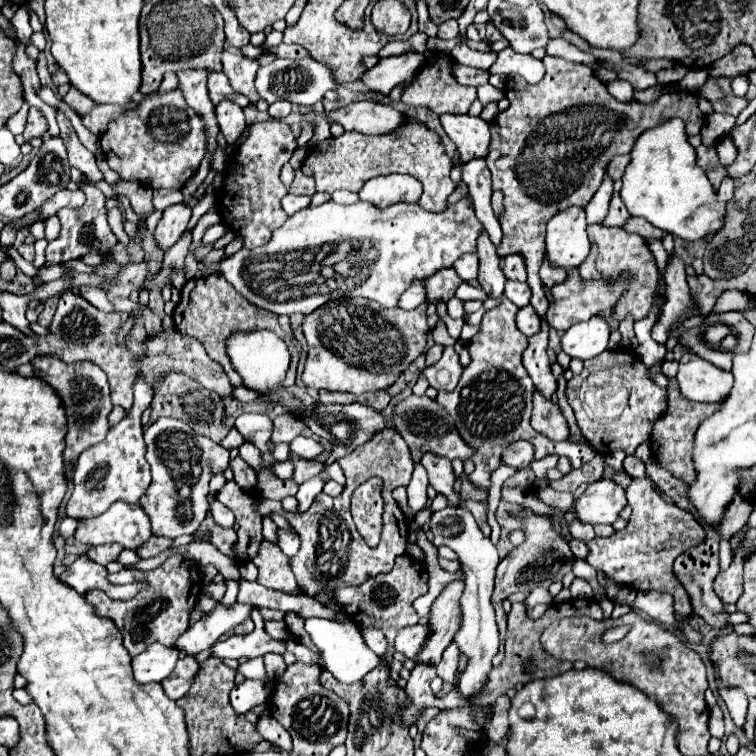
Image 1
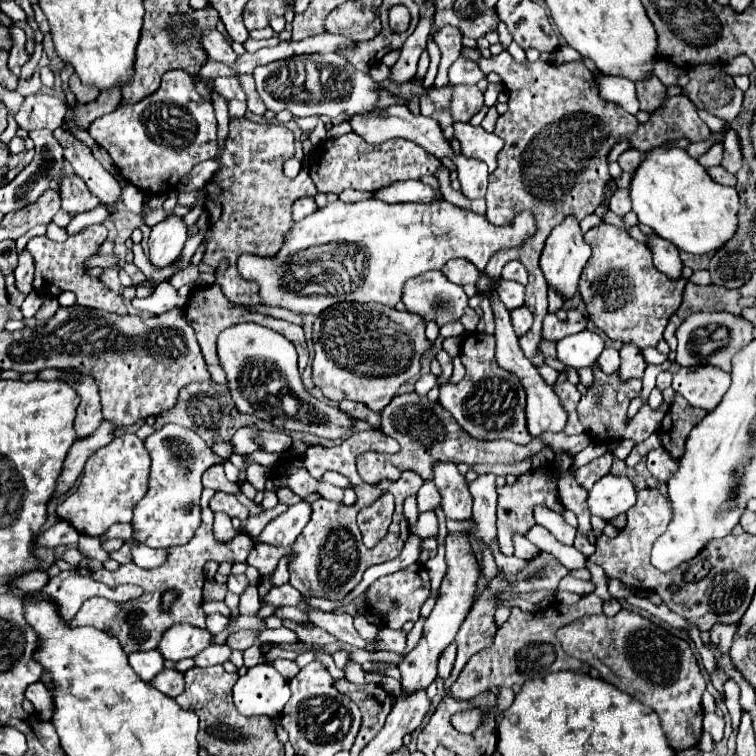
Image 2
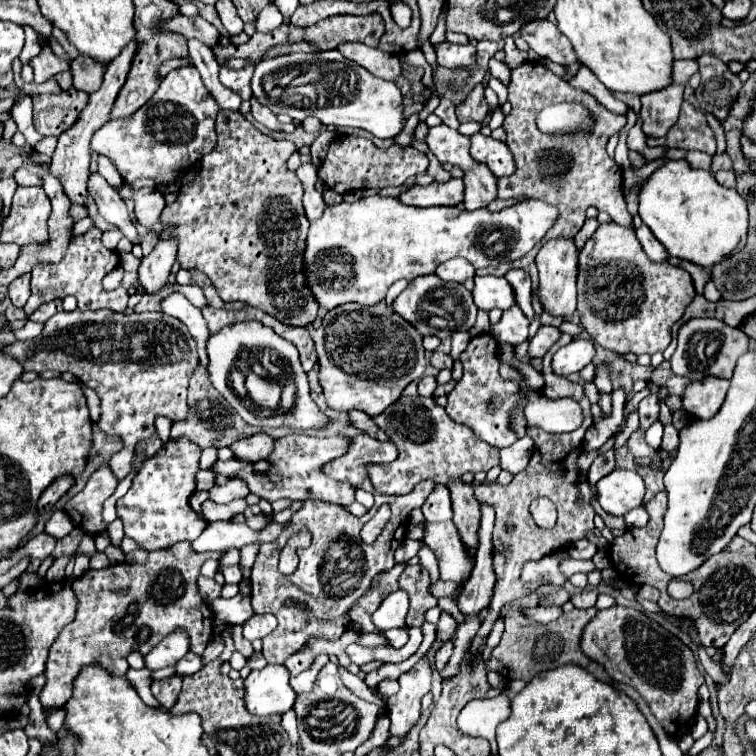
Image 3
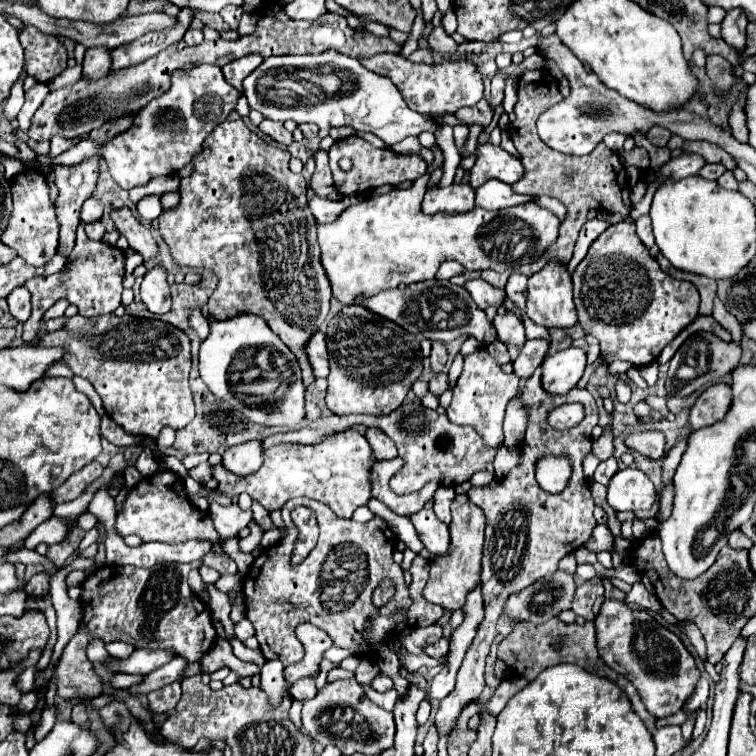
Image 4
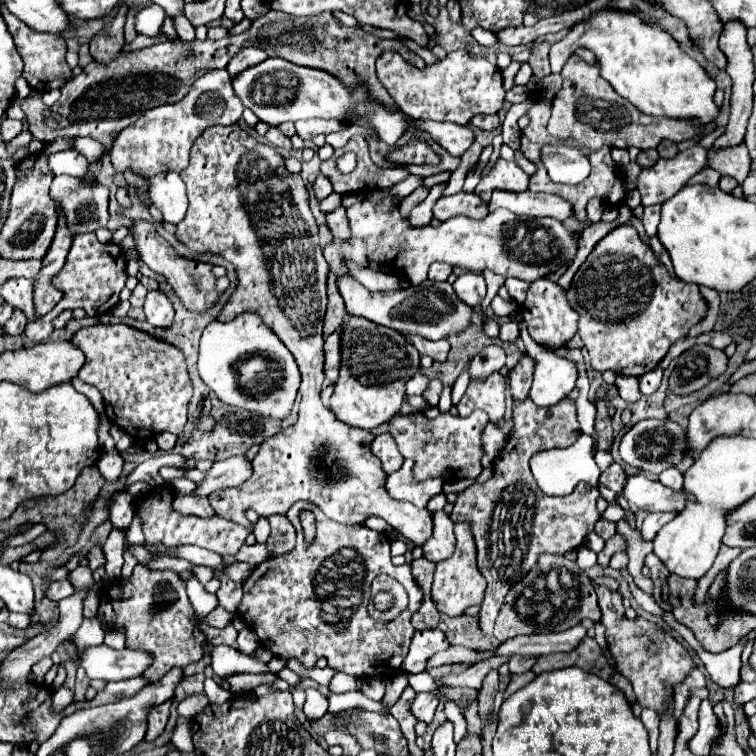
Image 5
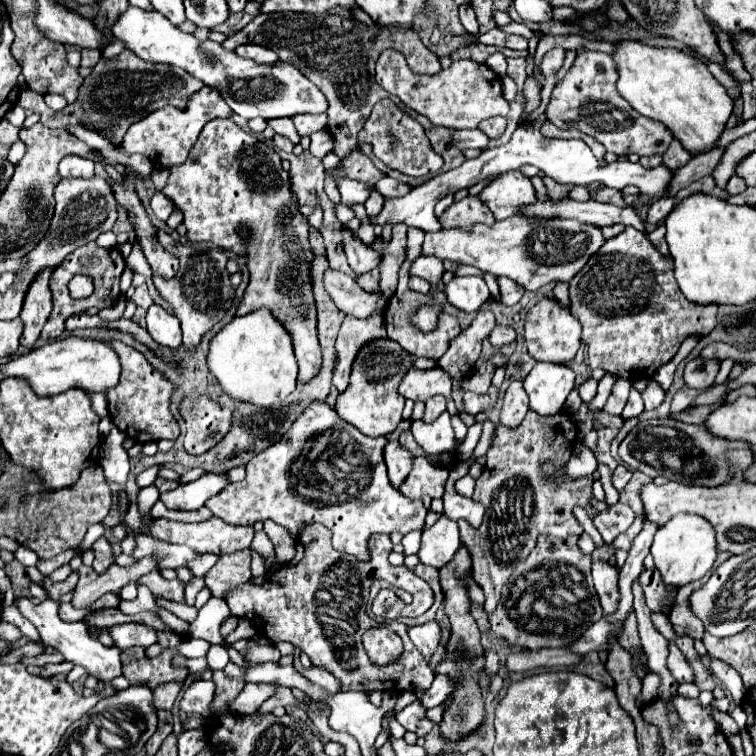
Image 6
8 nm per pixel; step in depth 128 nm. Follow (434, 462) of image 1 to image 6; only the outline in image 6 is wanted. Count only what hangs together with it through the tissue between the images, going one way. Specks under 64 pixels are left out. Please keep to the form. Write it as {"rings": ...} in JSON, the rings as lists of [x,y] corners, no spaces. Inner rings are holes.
{"rings":[[[460,548],[456,552],[456,556],[452,558],[452,562],[440,570],[440,584],[444,590],[446,614],[452,624],[452,632],[450,632],[450,638],[446,644],[446,652],[434,668],[434,676],[444,674],[456,684],[454,690],[444,700],[444,716],[440,722],[440,736],[450,742],[470,736],[484,724],[484,718],[486,718],[484,696],[482,696],[482,688],[478,686],[478,676],[484,672],[484,648],[480,646],[480,630],[476,626],[476,620],[470,614],[468,588],[462,580],[470,568],[472,568],[472,560],[470,560],[468,552],[464,552],[464,548]]]}

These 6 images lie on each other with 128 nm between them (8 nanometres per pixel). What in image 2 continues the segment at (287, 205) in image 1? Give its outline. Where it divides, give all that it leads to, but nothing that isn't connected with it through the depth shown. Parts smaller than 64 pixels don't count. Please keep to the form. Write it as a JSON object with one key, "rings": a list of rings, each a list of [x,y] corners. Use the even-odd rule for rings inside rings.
{"rings":[[[302,198],[302,200],[296,200],[296,204],[294,204],[292,208],[294,208],[292,214],[294,214],[296,220],[302,220],[302,218],[306,218],[306,216],[310,216],[312,212],[318,210],[314,198]]]}

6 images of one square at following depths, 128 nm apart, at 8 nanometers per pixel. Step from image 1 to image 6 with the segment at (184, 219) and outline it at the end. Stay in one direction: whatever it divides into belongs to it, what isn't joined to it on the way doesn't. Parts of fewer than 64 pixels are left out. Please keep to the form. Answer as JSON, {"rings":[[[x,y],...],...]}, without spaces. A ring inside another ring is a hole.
{"rings":[[[152,304],[146,316],[148,322],[148,332],[150,336],[166,348],[180,348],[182,346],[182,330],[180,330],[180,322],[176,320],[176,316],[172,316],[170,312],[166,312],[162,306]]]}

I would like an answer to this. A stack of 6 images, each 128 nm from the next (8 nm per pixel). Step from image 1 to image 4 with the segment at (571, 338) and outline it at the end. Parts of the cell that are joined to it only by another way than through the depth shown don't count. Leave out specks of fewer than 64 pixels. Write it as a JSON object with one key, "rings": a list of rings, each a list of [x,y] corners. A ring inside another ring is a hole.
{"rings":[[[566,348],[548,356],[542,364],[542,388],[548,394],[566,394],[582,378],[586,368],[586,352],[580,348]]]}

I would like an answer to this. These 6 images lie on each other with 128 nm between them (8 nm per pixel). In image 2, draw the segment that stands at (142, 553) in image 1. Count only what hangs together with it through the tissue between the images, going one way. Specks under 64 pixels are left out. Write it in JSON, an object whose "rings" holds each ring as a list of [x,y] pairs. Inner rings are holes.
{"rings":[[[126,542],[118,552],[112,552],[112,554],[110,554],[110,558],[112,558],[112,560],[116,560],[118,564],[132,562],[132,560],[130,560],[130,546],[132,546],[132,544],[138,544],[138,542]]]}

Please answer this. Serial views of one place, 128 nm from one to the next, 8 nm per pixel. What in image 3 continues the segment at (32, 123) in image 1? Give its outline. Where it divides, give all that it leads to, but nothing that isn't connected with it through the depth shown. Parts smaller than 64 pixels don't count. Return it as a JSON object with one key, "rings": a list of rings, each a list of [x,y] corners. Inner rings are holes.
{"rings":[[[70,88],[58,94],[34,96],[34,128],[40,136],[60,136],[72,124],[76,124],[80,112],[88,104],[88,92]]]}

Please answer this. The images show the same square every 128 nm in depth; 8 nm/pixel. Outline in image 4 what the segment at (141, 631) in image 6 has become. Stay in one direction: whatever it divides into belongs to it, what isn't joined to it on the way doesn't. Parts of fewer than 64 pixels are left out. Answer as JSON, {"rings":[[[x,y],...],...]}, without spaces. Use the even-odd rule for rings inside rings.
{"rings":[[[110,642],[106,644],[106,650],[110,652],[110,656],[130,656],[132,646],[126,642]]]}

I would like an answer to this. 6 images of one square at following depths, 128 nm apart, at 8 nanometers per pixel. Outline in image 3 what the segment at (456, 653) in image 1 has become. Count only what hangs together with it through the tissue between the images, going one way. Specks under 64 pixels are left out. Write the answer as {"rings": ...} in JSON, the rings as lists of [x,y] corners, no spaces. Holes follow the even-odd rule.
{"rings":[[[450,642],[442,644],[442,646],[436,650],[436,654],[434,654],[434,660],[436,660],[436,670],[444,668],[444,664],[448,662],[448,656],[450,656],[450,654],[452,654],[452,644],[450,644]]]}

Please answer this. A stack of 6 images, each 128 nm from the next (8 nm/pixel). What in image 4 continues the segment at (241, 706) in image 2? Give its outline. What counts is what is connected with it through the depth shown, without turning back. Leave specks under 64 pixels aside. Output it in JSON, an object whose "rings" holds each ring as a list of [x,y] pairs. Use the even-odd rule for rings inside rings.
{"rings":[[[268,660],[262,666],[262,690],[272,698],[272,704],[280,704],[282,694],[286,694],[284,666],[280,660]]]}

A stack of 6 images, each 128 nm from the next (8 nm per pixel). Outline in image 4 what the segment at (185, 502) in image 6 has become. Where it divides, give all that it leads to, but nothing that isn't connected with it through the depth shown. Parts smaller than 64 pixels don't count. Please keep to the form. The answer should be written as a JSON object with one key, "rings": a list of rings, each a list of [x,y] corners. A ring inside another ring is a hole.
{"rings":[[[258,440],[240,444],[236,448],[228,448],[228,452],[222,454],[222,466],[236,476],[250,476],[260,468],[262,452],[264,448]]]}

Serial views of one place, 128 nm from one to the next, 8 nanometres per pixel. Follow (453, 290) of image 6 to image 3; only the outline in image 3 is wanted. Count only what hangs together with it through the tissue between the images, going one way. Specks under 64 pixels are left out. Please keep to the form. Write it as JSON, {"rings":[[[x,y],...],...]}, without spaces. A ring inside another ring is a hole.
{"rings":[[[476,276],[472,296],[474,304],[486,312],[490,312],[492,308],[508,310],[516,304],[512,286],[506,282],[506,278],[496,276]]]}

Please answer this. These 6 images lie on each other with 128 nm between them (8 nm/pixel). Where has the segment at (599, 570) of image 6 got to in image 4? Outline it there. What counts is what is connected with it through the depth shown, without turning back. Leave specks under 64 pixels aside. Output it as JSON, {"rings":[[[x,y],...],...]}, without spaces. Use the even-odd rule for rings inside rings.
{"rings":[[[604,600],[596,620],[596,636],[600,658],[636,686],[652,716],[664,718],[684,706],[684,700],[688,700],[700,678],[700,670],[694,656],[674,632],[658,624],[646,610],[630,610],[620,600]]]}

